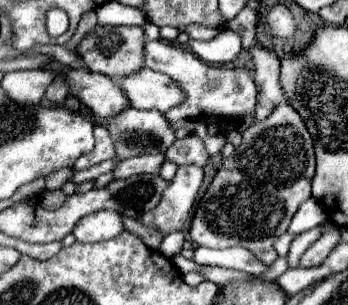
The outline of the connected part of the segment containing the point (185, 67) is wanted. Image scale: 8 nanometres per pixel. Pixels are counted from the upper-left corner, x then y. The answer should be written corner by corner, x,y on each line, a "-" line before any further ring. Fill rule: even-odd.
154,40
154,42
146,42
146,66
168,74
170,78
178,80
182,90
186,92
186,102
182,102
180,106
172,108
170,112
166,112
166,120
168,122
176,122
176,120
206,120
206,118
220,118
220,120
234,120
240,122
244,116
254,118
254,108
256,108
256,84
252,78
252,70
248,68
216,68
210,66
206,62
202,62
196,54
184,50
178,44
172,42
164,42
164,40

